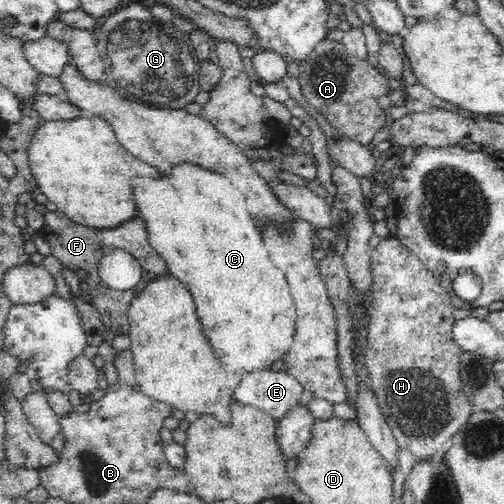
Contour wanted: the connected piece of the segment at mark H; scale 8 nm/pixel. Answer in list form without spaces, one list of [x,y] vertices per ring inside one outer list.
[[[386,237],[379,240],[371,253],[373,288],[371,292],[368,321],[368,343],[364,361],[367,366],[368,383],[383,416],[392,427],[395,442],[406,448],[417,461],[429,459],[449,447],[456,432],[467,424],[474,414],[473,405],[463,391],[460,360],[463,351],[454,341],[452,328],[456,323],[451,294],[441,286],[425,264],[399,239]]]

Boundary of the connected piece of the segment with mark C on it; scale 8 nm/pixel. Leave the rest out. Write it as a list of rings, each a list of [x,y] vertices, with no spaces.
[[[194,164],[177,166],[170,172],[160,171],[160,178],[138,176],[133,179],[137,216],[146,222],[148,243],[166,261],[169,274],[189,288],[198,306],[203,334],[212,344],[216,358],[238,356],[240,352],[252,350],[256,358],[252,372],[270,370],[272,364],[280,362],[291,350],[297,330],[297,313],[286,276],[270,260],[245,194],[217,172]]]

